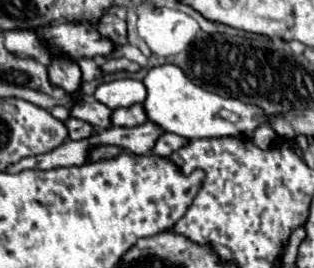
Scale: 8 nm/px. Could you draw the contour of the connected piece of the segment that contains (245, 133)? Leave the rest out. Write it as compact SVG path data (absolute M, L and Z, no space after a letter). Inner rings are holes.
M163 64L163 66L151 68L149 74L145 76L143 84L147 88L147 98L143 102L147 120L161 126L163 132L173 132L173 134L189 138L189 140L191 138L221 138L221 136L249 138L253 134L253 130L259 126L259 122L253 116L263 114L263 110L259 110L257 106L249 106L249 104L243 104L233 98L223 98L223 96L217 96L213 92L207 92L207 90L195 86L191 80L187 80L183 70L175 64ZM221 108L237 114L237 122L231 124L231 122L221 120L217 116L217 112Z

